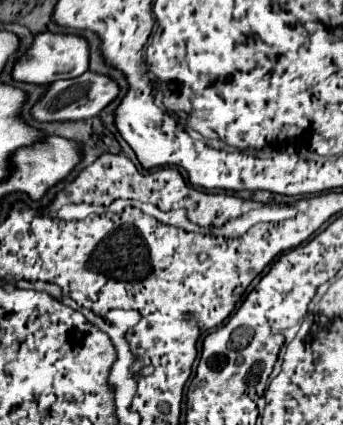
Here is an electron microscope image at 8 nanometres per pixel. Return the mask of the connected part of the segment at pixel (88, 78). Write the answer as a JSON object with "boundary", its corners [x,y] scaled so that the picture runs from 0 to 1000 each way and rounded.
{"boundary":[[[251,167],[222,186],[192,191],[157,191],[134,224],[93,252],[93,271],[111,285],[227,285],[227,280],[262,280],[292,271],[338,228],[350,228],[350,200],[297,172]]]}

